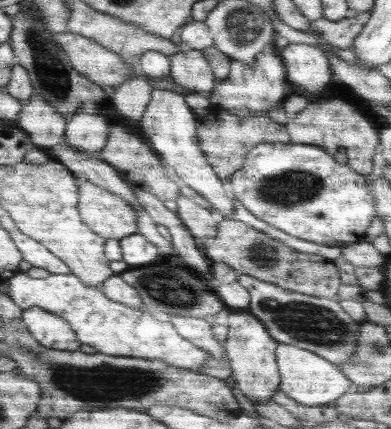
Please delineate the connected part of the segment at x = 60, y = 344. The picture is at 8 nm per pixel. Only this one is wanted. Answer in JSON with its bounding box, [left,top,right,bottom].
[21,307,82,351]

